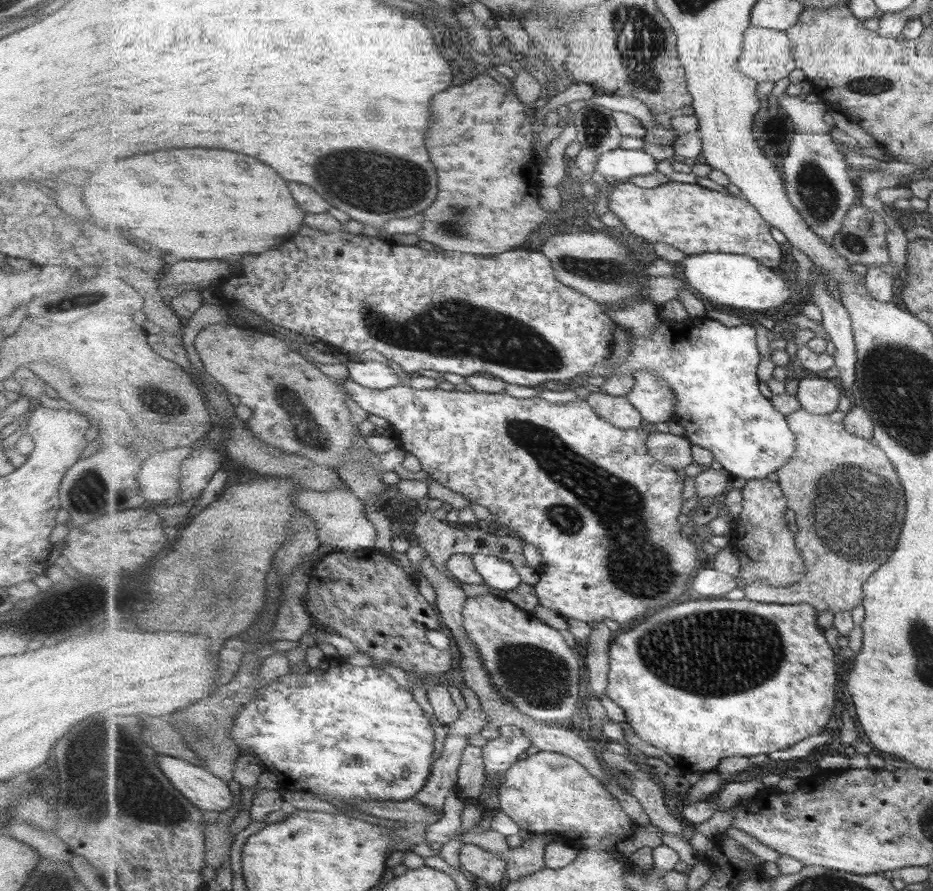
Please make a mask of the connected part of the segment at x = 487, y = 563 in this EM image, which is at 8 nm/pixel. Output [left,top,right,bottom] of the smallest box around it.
[471,553,523,592]

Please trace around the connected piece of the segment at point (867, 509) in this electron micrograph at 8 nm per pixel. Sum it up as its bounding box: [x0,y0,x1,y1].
[744,409,908,615]

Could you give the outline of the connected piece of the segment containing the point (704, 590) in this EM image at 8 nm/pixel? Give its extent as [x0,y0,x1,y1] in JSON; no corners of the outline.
[691,567,741,598]

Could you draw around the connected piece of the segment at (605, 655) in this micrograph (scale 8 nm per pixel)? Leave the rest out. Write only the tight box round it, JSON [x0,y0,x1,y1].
[586,623,613,697]

